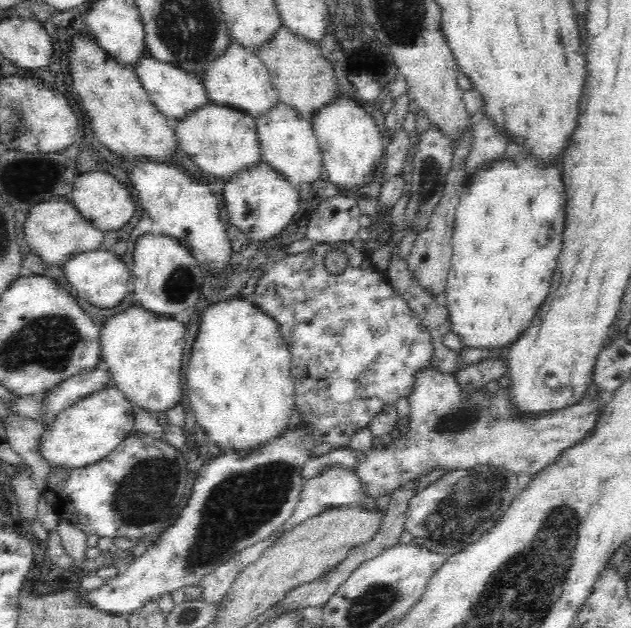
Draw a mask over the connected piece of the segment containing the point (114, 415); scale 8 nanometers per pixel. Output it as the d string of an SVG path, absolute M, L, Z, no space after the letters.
M114 386L82 398L45 426L40 451L50 466L60 469L82 468L109 456L133 432L134 406Z

